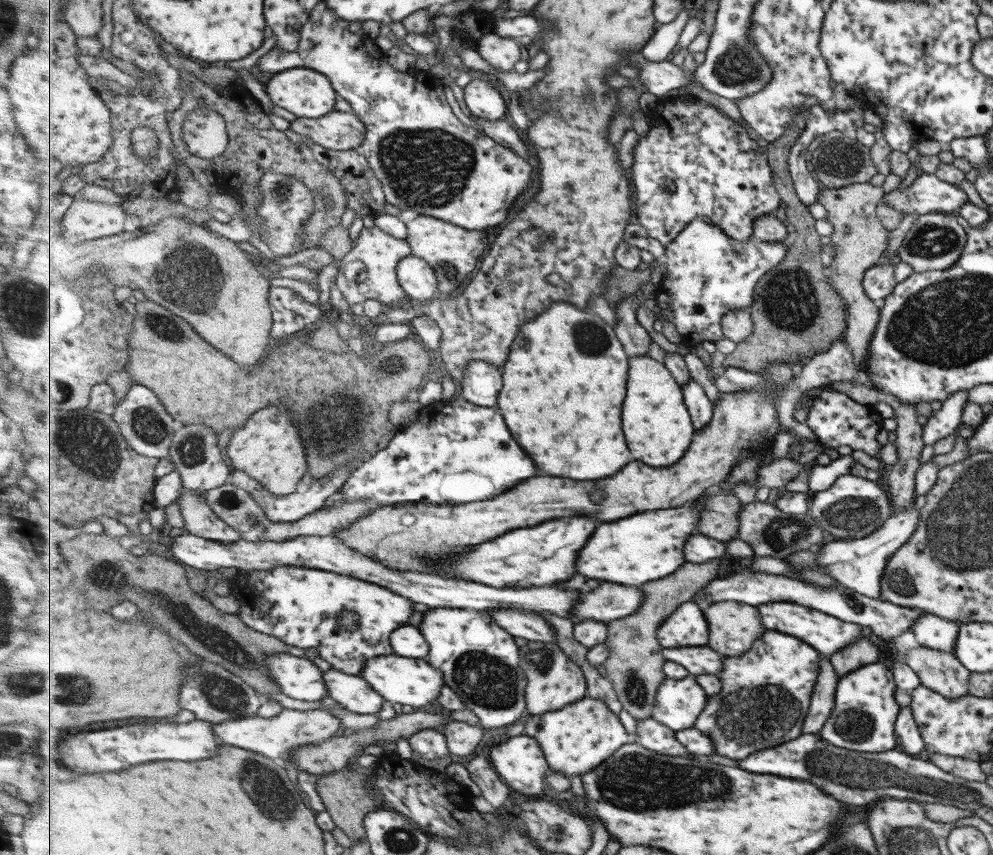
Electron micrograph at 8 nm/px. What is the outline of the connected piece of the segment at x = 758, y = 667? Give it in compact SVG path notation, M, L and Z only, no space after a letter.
M773 630L765 632L763 638L755 642L755 648L751 648L751 652L741 657L724 658L723 670L718 676L723 685L722 691L716 698L708 695L706 710L699 716L695 727L711 737L716 754L735 761L745 760L761 750L798 739L804 733L810 698L818 670L821 668L822 657L822 654L815 652L806 641L796 636L787 636Z

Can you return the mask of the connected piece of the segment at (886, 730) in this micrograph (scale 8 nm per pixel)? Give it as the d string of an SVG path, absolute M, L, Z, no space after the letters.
M877 661L838 677L833 710L818 735L825 742L850 751L879 753L893 749L894 723L900 709L893 700L896 691L891 670Z

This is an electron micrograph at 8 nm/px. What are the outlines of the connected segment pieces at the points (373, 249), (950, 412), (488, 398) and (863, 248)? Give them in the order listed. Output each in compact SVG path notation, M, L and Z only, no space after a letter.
M376 224L371 228L363 227L355 246L338 262L339 274L335 284L349 307L353 304L361 305L370 298L385 303L400 302L405 306L410 299L399 282L398 264L411 255L412 248L407 240L387 234Z
M968 390L952 392L941 401L939 410L931 412L922 427L922 443L932 444L941 438L955 434L955 429L962 422L960 416L966 403Z
M482 360L470 362L466 366L465 378L459 392L473 404L497 407L499 394L503 388L501 368Z
M867 183L848 185L846 188L819 189L816 202L825 208L825 220L831 225L829 243L834 255L828 265L831 282L835 292L847 303L846 334L843 343L851 351L854 365L866 368L869 341L875 332L879 318L879 303L872 301L865 293L861 284L863 273L867 268L882 260L882 253L889 240L889 231L875 218L875 205L883 195L881 187L869 186Z

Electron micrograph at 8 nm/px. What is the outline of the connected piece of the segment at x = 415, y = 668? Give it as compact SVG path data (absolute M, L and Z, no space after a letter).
M395 654L367 660L360 675L367 679L385 700L401 705L408 704L415 710L437 702L443 685L446 684L443 672L429 664L427 659L406 658Z

